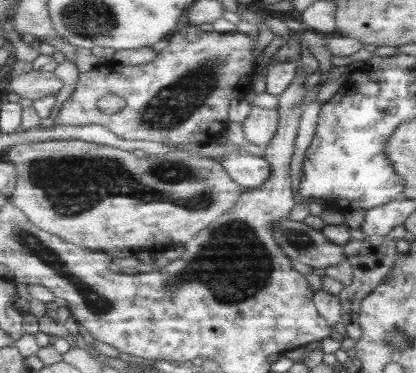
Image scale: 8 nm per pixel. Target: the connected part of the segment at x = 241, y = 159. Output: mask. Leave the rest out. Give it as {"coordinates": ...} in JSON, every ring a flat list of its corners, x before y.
{"coordinates":[[235,151,222,156,219,161,244,190,261,188,273,176,272,164,265,157]]}

